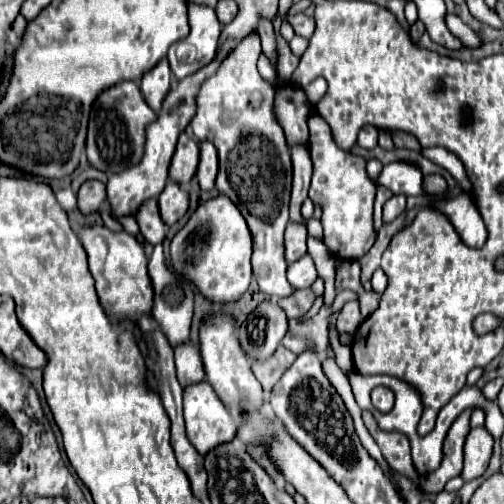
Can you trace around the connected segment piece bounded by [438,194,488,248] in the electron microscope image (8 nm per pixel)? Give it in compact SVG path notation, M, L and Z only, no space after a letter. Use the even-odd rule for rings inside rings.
M462 194L462 196L454 198L454 200L440 202L438 208L454 222L454 228L458 230L458 234L464 240L466 246L480 248L488 240L486 224L482 220L482 216L478 214L476 206L472 208L470 196Z

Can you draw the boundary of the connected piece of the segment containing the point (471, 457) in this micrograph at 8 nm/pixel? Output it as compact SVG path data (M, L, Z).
M472 428L466 444L464 444L464 468L462 468L462 480L474 480L484 474L490 454L492 454L492 436L486 432L486 428Z

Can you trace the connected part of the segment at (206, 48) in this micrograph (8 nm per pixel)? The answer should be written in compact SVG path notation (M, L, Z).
M188 2L188 18L190 34L168 50L170 70L176 78L194 74L194 70L208 64L216 54L220 38L220 22L212 6Z

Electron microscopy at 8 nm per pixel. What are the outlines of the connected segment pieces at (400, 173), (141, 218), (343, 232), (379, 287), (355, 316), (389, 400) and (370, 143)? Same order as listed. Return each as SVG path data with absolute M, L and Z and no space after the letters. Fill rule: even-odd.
M396 160L386 164L378 182L388 186L394 194L404 194L404 196L422 194L422 172L416 164L410 162Z
M150 198L146 200L138 210L136 210L136 220L140 226L142 236L150 242L150 244L158 244L162 242L164 234L166 234L166 224L162 222L160 214L158 214L158 206L156 200Z
M319 115L308 117L310 156L314 162L310 200L322 208L324 244L340 260L360 260L374 244L374 196L376 186L366 174L366 160L336 146L328 122Z
M378 268L371 279L372 289L377 293L382 293L388 284L387 276L381 268Z
M354 300L354 302L346 302L344 308L340 310L338 320L336 320L336 328L338 328L338 332L354 334L354 330L360 326L360 322L362 322L362 314L358 308L358 300Z
M377 386L371 392L371 401L376 409L386 413L393 408L395 396L389 388Z
M364 126L358 134L358 146L360 148L376 148L378 146L378 130L374 126Z

